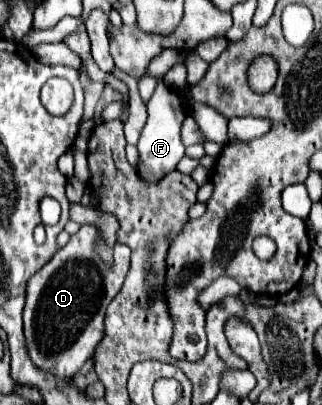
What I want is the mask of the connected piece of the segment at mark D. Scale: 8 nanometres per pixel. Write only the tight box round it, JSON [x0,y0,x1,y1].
[23,226,129,378]

